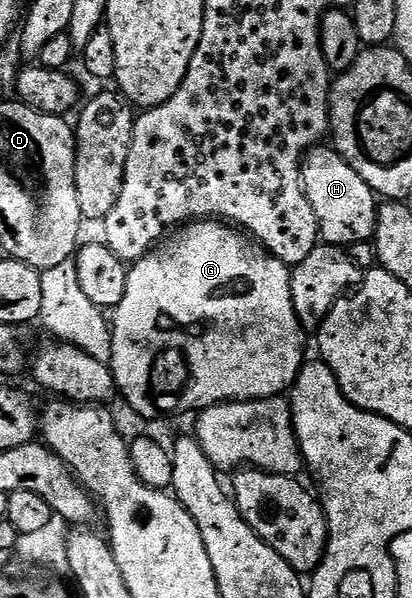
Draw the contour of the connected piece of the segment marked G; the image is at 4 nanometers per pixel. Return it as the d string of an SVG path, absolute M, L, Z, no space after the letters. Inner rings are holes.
M195 219L175 228L165 239L157 242L150 252L129 266L124 287L124 299L113 310L112 357L110 369L114 372L117 392L142 417L154 421L157 417L170 417L173 413L186 413L189 409L201 411L222 402L256 401L285 394L302 370L302 336L304 330L292 303L290 291L291 266L270 256L253 237L218 219Z

